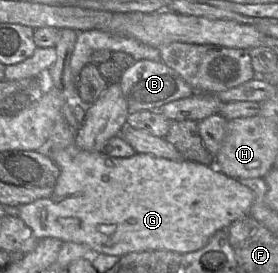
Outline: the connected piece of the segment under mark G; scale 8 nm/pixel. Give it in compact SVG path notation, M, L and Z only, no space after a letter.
M75 144L50 152L60 169L52 194L17 206L19 218L38 239L54 237L62 242L87 245L93 254L123 256L130 252L167 250L180 254L196 251L207 244L213 234L228 228L234 221L249 215L254 192L221 172L189 160L170 160L149 154L111 157L100 152L80 149Z

